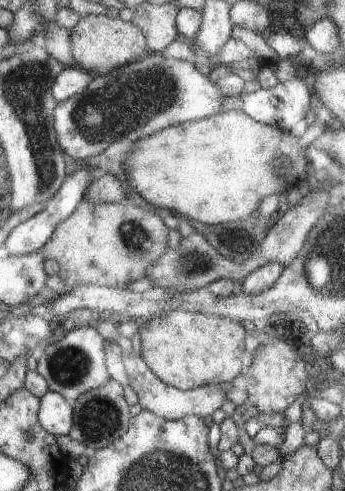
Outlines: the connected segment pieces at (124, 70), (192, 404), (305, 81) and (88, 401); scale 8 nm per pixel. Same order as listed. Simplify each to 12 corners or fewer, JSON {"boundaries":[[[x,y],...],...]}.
{"boundaries":[[[145,52],[57,103],[71,158],[215,116],[191,61]],[[121,354],[137,404],[163,420],[209,416],[231,384],[177,390]],[[301,75],[238,95],[241,112],[289,130],[309,110]],[[109,379],[72,403],[67,436],[88,453],[129,424],[123,388]]]}

